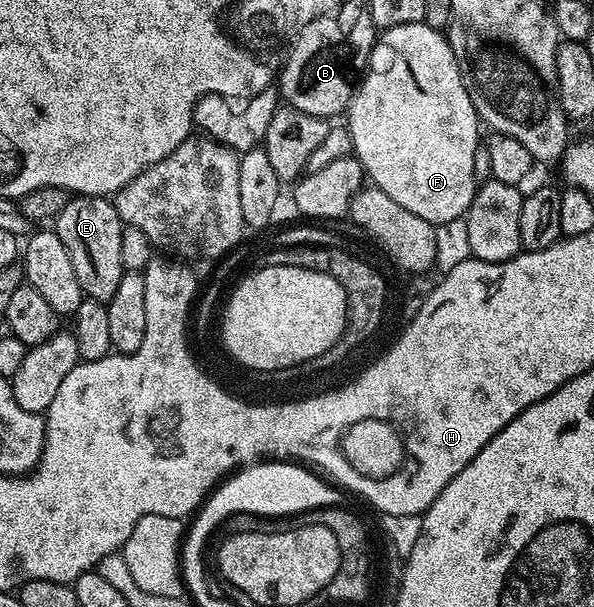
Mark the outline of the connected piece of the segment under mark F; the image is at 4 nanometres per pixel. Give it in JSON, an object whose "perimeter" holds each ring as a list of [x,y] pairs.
{"perimeter":[[[420,24],[386,28],[377,37],[369,55],[368,71],[360,77],[347,109],[347,127],[356,156],[372,187],[383,190],[423,222],[438,225],[462,219],[468,212],[479,185],[475,180],[475,148],[479,143],[479,119],[463,86],[455,54],[444,31]]]}

